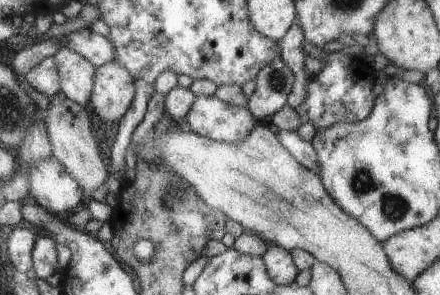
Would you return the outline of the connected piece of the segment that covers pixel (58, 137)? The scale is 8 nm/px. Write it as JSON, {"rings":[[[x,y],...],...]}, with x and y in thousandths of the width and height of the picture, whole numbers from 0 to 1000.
{"rings":[[[143,308],[111,329],[114,349],[100,376],[98,410],[105,420],[109,458],[118,488],[118,529],[125,532],[150,576],[159,583],[189,644],[214,658],[216,644],[236,617],[248,617],[252,590],[234,556],[225,502],[207,447],[207,407],[191,359],[168,349],[152,332]]]}

